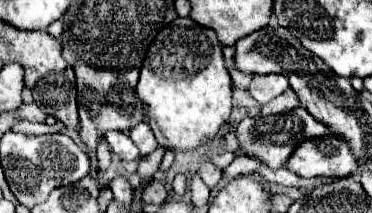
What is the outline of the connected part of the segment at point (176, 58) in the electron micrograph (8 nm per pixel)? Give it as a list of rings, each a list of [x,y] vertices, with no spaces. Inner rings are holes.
[[[176,18],[162,28],[146,52],[136,94],[144,102],[144,116],[158,146],[194,150],[212,140],[232,110],[232,80],[224,68],[222,44],[214,30],[190,18]]]

